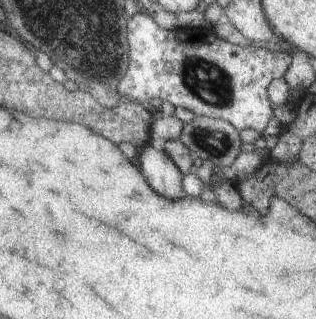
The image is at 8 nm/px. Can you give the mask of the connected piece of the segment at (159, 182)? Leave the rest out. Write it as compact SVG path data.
M148 142L141 147L138 168L147 179L147 183L165 197L183 199L183 174L173 160L158 146Z

